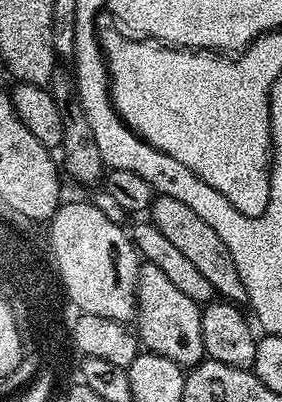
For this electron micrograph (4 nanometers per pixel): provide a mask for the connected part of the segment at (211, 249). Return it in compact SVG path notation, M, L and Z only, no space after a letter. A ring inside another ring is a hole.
M156 196L151 202L149 220L157 227L157 231L161 231L161 235L165 235L165 239L169 239L169 243L173 243L173 247L177 247L177 251L182 251L188 257L189 263L193 263L193 267L197 267L201 275L205 275L207 282L215 288L216 294L222 300L240 307L247 305L245 283L241 283L241 274L233 264L233 255L229 255L229 247L225 247L217 231L213 231L213 227L209 227L209 223L205 223L205 219L197 215L197 211L191 210L177 199Z

